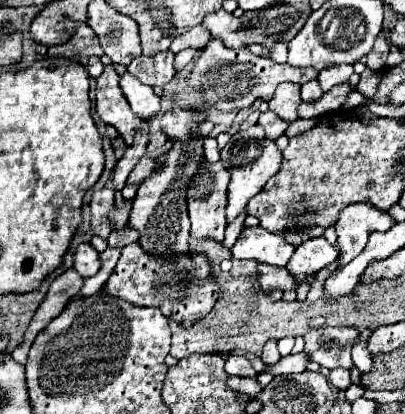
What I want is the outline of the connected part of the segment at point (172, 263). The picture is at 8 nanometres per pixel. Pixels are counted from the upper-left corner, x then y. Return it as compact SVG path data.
M138 242L124 246L122 256L114 268L114 274L108 278L104 288L110 296L118 296L122 300L128 300L134 306L160 308L166 318L178 322L182 328L190 328L190 326L194 326L196 320L204 318L212 310L212 306L218 298L218 284L216 284L216 278L212 276L212 262L206 256L190 254L190 252L170 254L170 256L150 256L146 250L142 250L142 246L138 246Z

